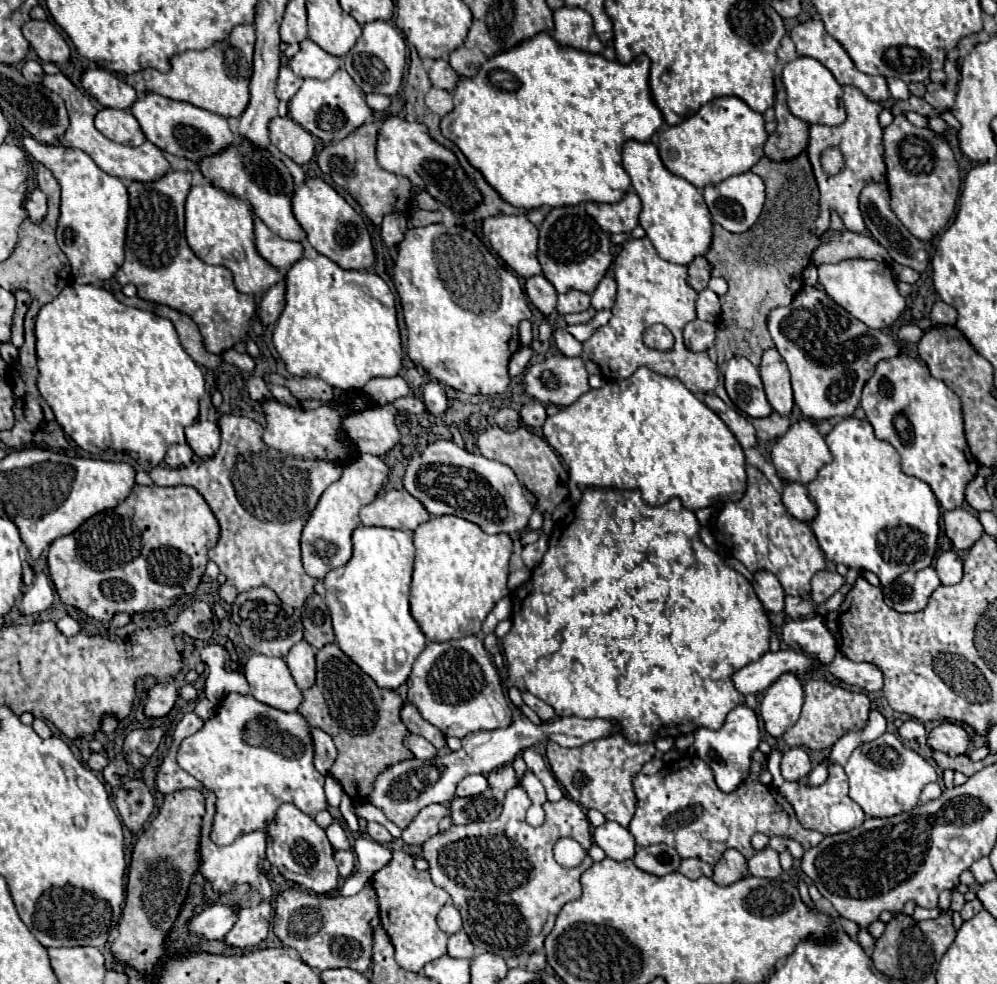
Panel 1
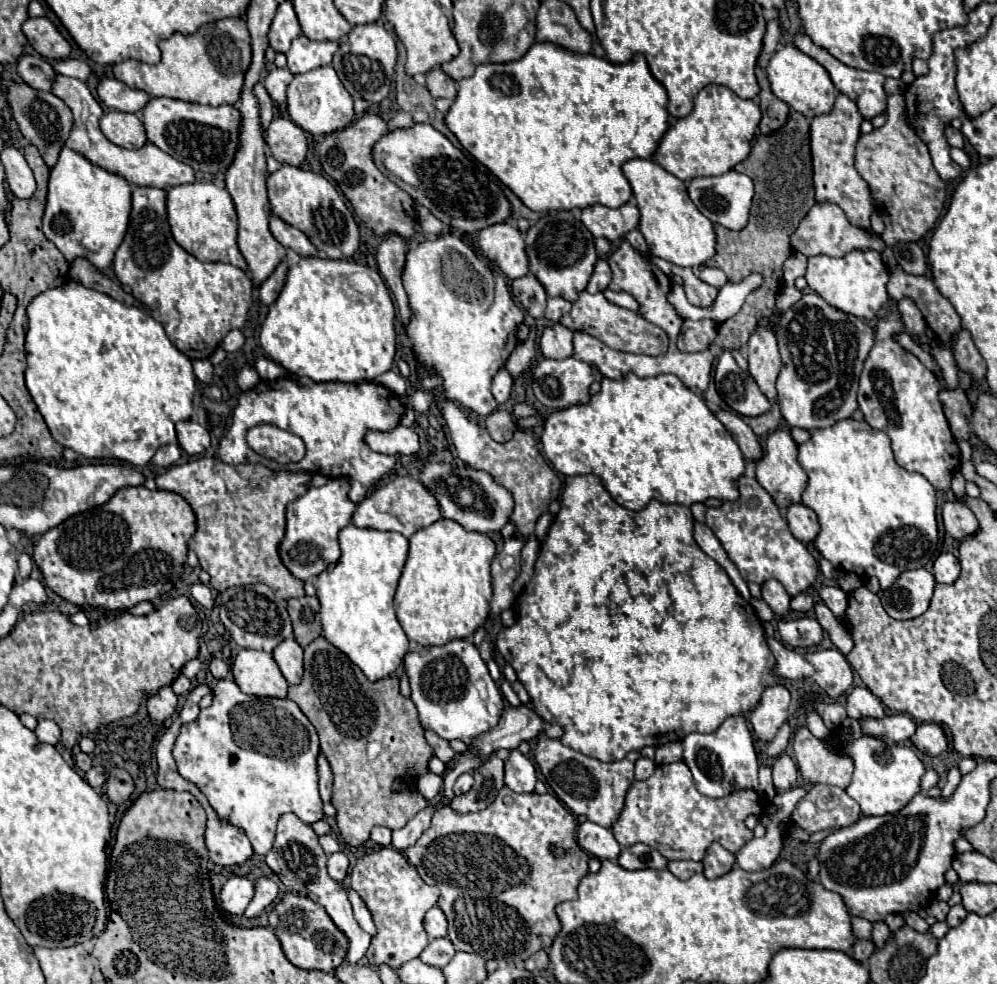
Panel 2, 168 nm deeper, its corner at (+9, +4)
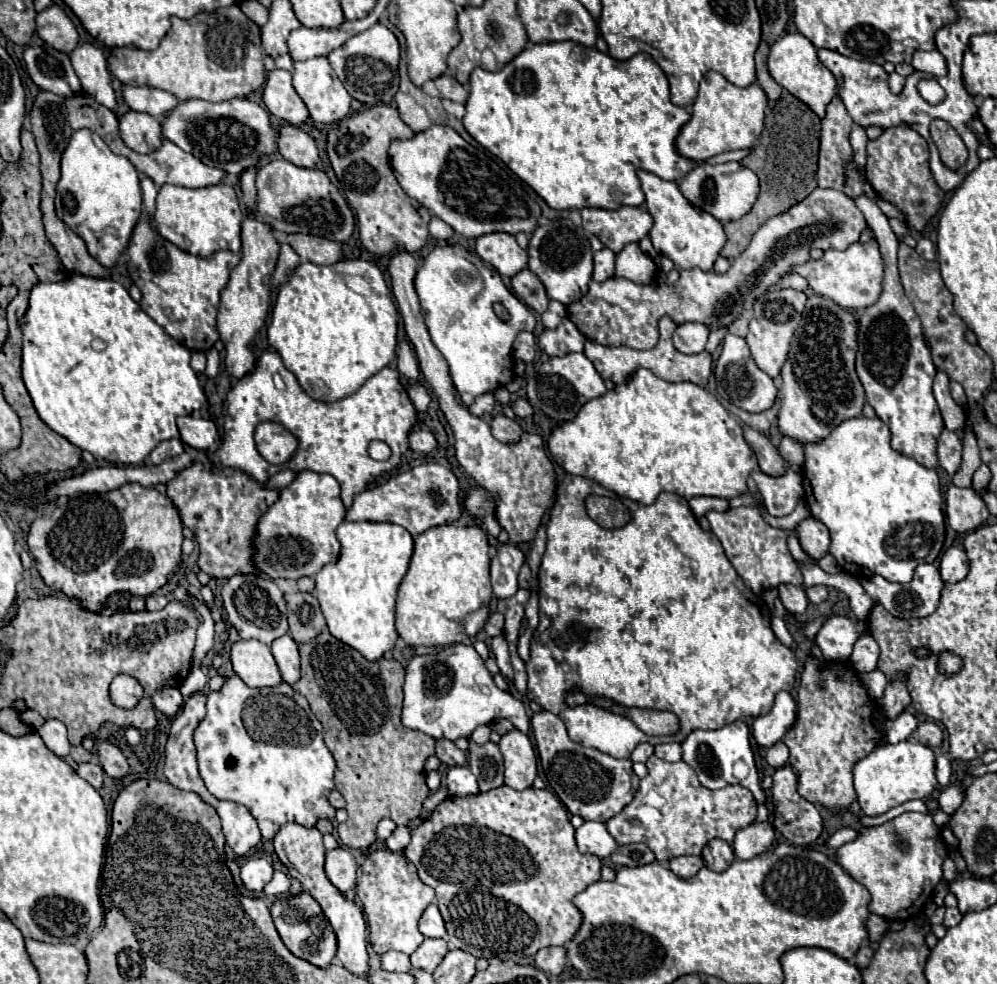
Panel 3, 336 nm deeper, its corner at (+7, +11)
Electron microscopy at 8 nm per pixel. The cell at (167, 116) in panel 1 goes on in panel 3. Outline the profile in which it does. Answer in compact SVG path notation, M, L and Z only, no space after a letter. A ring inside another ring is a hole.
M235 97L221 103L203 99L183 101L163 119L163 135L181 149L193 153L205 165L233 175L257 167L263 157L277 155L277 131L271 125L269 113L249 99Z

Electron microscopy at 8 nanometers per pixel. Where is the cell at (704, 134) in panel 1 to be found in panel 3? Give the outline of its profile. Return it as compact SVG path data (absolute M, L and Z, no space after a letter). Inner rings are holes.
M707 71L699 83L699 95L693 103L691 119L677 137L679 155L693 161L705 161L719 153L753 147L765 125L765 109L767 95L757 83L751 83L749 87L737 87L717 71Z

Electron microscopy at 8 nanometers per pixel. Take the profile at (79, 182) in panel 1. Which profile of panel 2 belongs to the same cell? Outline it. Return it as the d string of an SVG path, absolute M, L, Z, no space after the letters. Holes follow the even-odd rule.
M63 148L49 174L47 208L43 216L43 234L61 250L67 262L75 258L89 260L97 270L105 270L119 248L127 230L131 212L131 184L95 164L81 154Z

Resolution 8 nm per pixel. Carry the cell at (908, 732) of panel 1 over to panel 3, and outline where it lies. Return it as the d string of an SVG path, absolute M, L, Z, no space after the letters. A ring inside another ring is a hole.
M903 711L897 719L881 719L879 727L889 743L899 743L905 741L917 729L917 719L909 711Z

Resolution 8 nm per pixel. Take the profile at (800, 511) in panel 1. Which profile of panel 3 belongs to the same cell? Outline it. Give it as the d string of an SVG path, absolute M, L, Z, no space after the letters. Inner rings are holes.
M809 517L809 519L801 521L797 531L799 531L799 543L811 559L819 561L821 557L825 557L829 553L829 531L825 529L825 525L821 521Z

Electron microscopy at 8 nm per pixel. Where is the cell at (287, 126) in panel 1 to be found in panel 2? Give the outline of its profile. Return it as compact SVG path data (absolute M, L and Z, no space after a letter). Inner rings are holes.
M285 116L275 118L267 126L265 142L269 146L271 156L281 164L301 166L301 162L305 160L307 136L295 122L291 122Z

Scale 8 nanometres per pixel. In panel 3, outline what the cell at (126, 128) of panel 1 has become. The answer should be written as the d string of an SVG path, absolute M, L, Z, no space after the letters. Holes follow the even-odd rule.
M129 111L119 119L119 131L125 145L143 155L153 153L163 145L161 123L147 113Z

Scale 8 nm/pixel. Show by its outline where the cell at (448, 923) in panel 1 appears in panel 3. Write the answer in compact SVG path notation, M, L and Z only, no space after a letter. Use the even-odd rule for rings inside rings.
M431 903L423 917L419 919L419 931L425 935L425 937L441 937L441 939L447 939L447 931L445 931L445 923L443 923L443 917L437 909L435 903Z

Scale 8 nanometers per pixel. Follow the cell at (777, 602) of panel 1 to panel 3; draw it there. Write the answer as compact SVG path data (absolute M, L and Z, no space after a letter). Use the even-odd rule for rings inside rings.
M779 585L779 599L783 601L785 609L791 611L793 615L805 613L805 609L809 605L805 591L801 587L795 587L795 585Z

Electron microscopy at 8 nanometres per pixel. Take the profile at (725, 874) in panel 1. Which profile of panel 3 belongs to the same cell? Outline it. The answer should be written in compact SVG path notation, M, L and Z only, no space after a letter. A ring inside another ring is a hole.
M713 839L703 849L703 861L705 867L711 871L725 871L735 861L735 855L731 845L727 845L721 839Z

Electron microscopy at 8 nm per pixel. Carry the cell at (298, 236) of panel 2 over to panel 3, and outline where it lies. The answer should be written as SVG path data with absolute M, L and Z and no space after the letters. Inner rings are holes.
M295 233L295 235L287 235L287 243L295 249L301 261L311 261L315 265L333 265L343 259L341 245L325 237Z

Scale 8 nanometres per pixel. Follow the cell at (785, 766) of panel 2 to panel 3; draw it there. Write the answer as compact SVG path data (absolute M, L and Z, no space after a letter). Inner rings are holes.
M789 765L779 767L773 775L773 787L771 787L771 795L773 795L773 827L793 845L809 845L813 843L821 831L823 831L823 821L821 815L817 811L817 807L813 803L809 803L807 799L803 799L797 793L797 775L793 773L793 769Z

